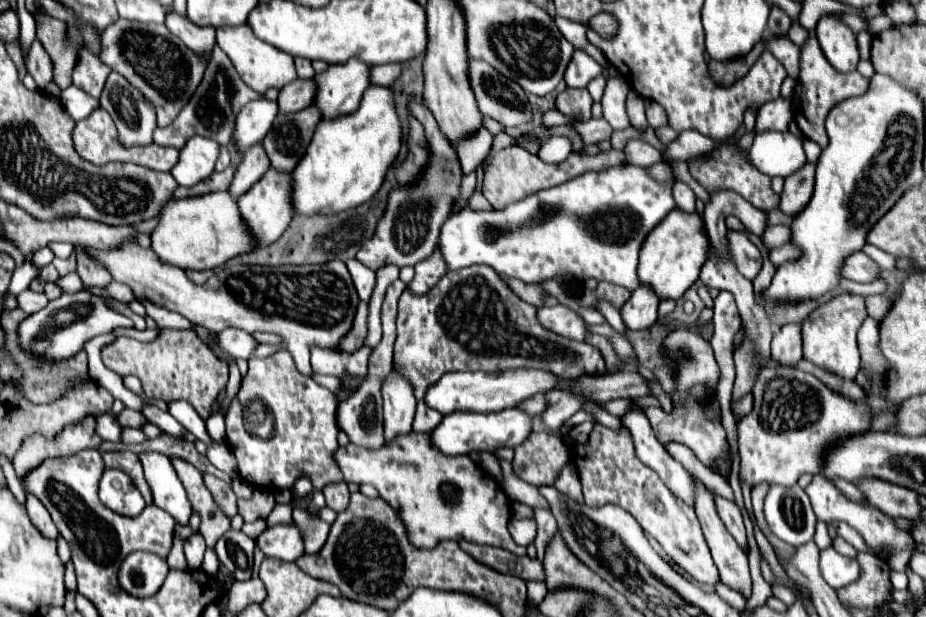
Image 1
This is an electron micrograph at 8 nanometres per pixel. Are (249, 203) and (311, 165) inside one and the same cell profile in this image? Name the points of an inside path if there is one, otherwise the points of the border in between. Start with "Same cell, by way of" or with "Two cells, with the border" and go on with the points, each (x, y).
Two cells, with the border (291, 173), (291, 177), (293, 178), (293, 190), (291, 191), (291, 201), (293, 201), (295, 215)

